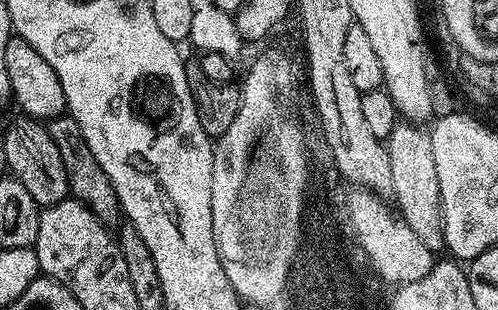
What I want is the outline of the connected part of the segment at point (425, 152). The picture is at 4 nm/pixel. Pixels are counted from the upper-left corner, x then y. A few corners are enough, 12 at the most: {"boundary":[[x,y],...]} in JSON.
{"boundary":[[431,131],[388,136],[394,207],[433,254],[444,248]]}

